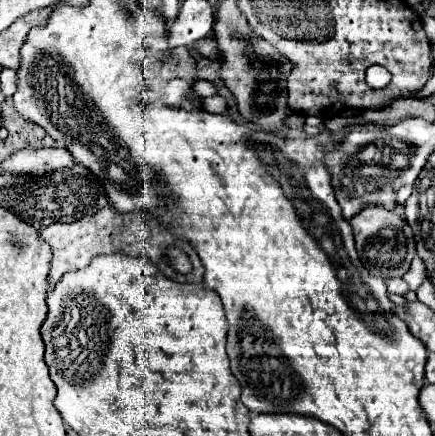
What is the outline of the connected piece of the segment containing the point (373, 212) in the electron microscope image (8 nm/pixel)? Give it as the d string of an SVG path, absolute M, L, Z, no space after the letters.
M365 207L349 223L353 227L359 259L371 275L381 279L393 279L393 277L403 277L409 271L411 259L415 255L415 239L407 221L399 213L381 207Z

